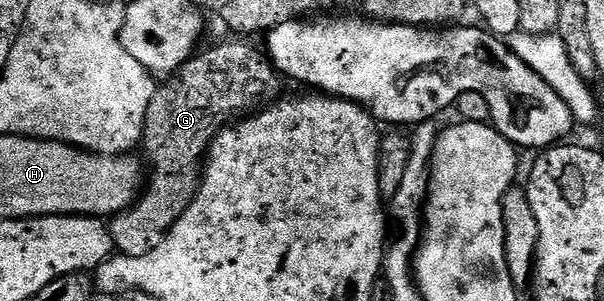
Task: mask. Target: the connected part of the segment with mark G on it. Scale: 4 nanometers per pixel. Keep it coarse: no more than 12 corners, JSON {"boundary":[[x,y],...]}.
{"boundary":[[225,41],[153,93],[151,176],[108,222],[123,257],[189,209],[209,144],[274,104],[264,52]]}

